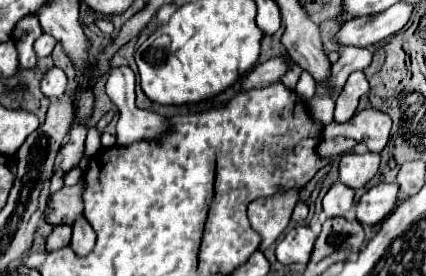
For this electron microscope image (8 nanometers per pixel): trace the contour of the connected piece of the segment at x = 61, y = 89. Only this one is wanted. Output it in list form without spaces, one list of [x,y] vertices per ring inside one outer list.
[[[51,68],[41,80],[41,92],[47,98],[61,98],[67,92],[67,76],[59,68]]]

